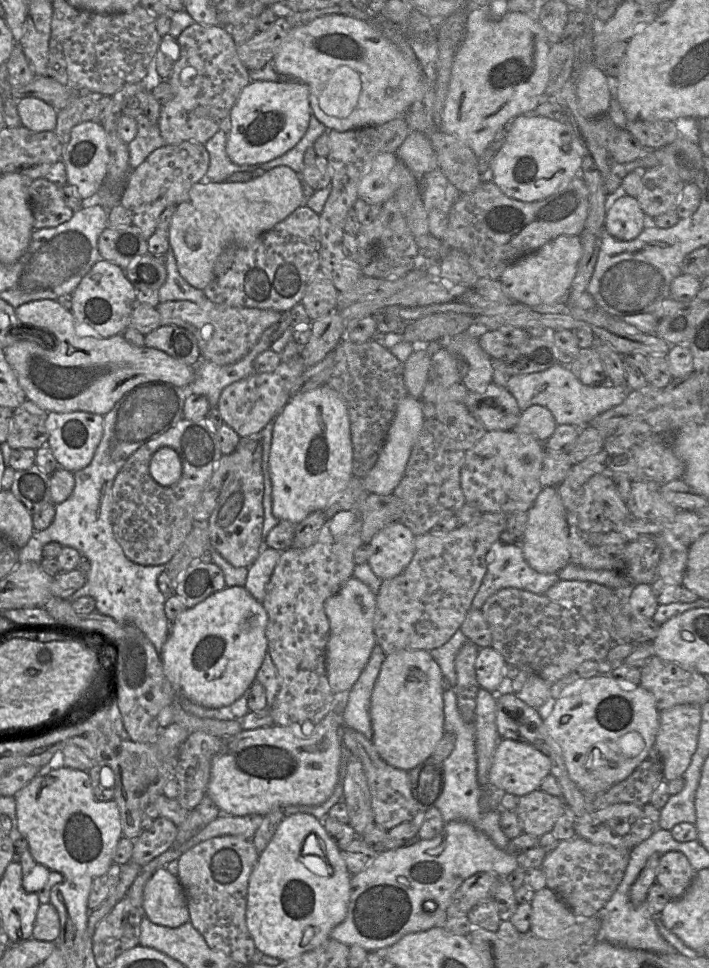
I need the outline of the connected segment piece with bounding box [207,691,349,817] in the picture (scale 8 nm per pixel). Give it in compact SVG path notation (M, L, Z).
M349 691L334 693L334 701L327 715L315 725L307 738L300 738L287 726L272 725L253 730L242 730L230 739L223 739L223 749L211 763L207 787L209 795L220 809L220 814L229 816L266 815L273 809L286 806L316 806L325 802L342 782L344 746L340 741L342 716L348 702Z

